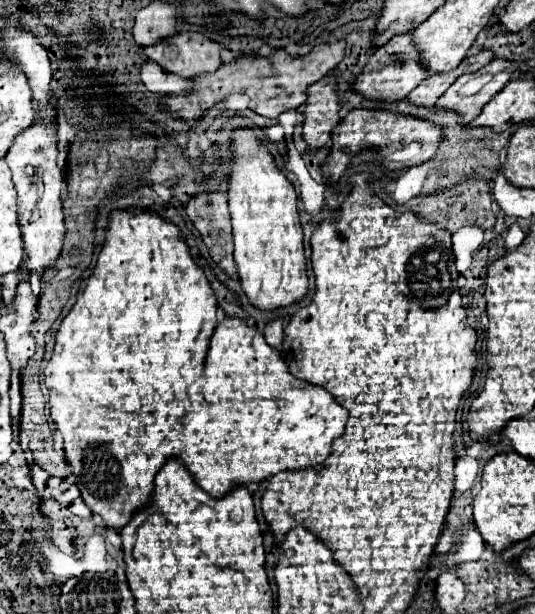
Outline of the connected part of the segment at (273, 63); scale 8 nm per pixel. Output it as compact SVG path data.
M338 40L336 46L318 44L318 46L314 46L312 52L308 52L306 56L300 56L300 58L292 58L284 50L276 50L268 58L256 58L256 60L236 58L230 64L222 64L212 74L196 76L192 94L168 96L164 100L164 104L170 112L176 112L180 118L184 118L186 122L192 124L218 100L224 100L232 92L244 92L250 96L250 110L254 110L256 114L268 116L268 118L276 118L280 112L286 112L290 108L298 108L300 104L304 104L304 94L306 94L308 86L312 82L318 82L336 64L342 62L344 48L346 48L346 40Z

